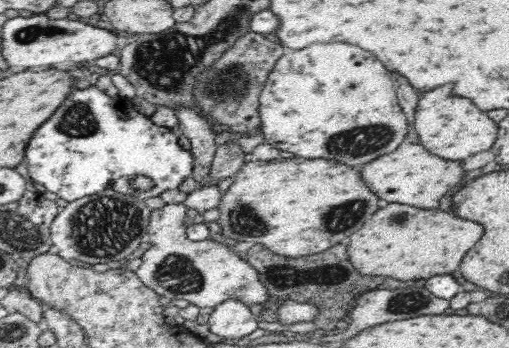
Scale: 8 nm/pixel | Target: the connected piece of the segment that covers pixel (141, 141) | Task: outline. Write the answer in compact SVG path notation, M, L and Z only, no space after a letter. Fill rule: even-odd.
M93 82L84 89L72 88L65 99L56 113L42 122L28 140L25 149L26 169L32 182L44 185L48 191L68 202L98 193L108 188L108 185L120 193L144 199L158 196L166 189L176 189L185 177L191 175L192 154L179 134L140 115L129 98L124 99L119 95L112 97ZM138 175L144 175L151 181L147 190L132 187L130 181Z

